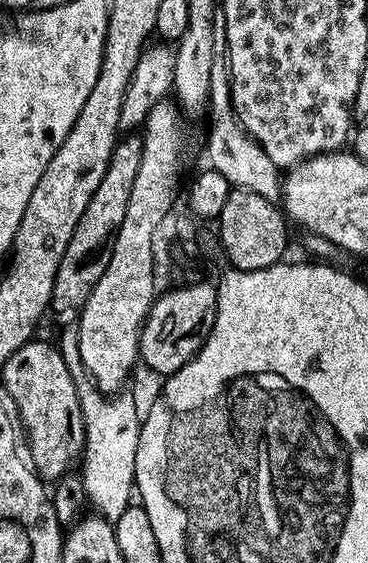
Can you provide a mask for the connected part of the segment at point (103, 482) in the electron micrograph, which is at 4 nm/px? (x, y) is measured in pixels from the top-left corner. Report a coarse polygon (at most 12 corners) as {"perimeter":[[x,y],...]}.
{"perimeter":[[78,329],[57,342],[83,413],[86,501],[114,524],[132,505],[141,410],[102,394]]}

